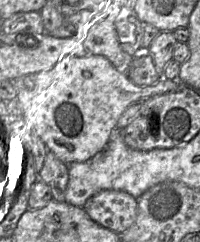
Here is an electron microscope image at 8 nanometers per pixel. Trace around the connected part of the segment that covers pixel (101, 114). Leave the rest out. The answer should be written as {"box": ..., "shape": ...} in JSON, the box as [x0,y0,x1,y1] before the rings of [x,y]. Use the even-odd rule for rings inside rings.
{"box":[17,54,181,164],"shape":[[[89,54],[86,57],[64,55],[49,70],[26,75],[17,82],[18,100],[21,104],[24,119],[42,146],[47,147],[65,164],[85,162],[104,150],[117,121],[127,107],[165,93],[176,91],[181,85],[179,79],[162,77],[150,86],[134,84],[126,75],[118,71],[112,63],[100,55]]]}

